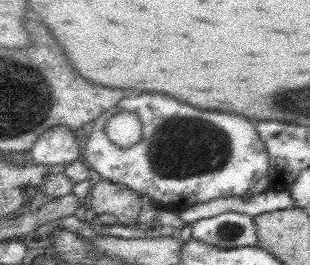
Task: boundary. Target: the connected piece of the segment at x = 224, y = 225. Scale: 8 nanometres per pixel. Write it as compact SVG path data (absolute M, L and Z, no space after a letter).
M235 211L199 219L189 226L193 239L223 249L253 246L257 241L252 217Z

